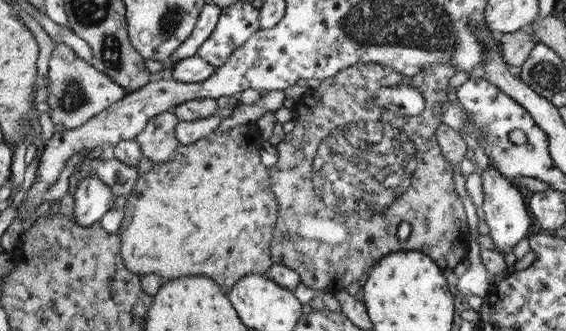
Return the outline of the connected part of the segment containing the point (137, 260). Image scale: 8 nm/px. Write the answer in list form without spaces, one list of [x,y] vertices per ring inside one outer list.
[[[252,121],[244,122],[240,126],[235,126],[226,131],[214,130],[205,137],[188,144],[179,144],[167,161],[162,163],[154,163],[149,170],[138,175],[134,186],[127,194],[124,205],[124,216],[119,225],[118,234],[120,236],[120,256],[126,270],[134,272],[138,277],[142,274],[156,274],[160,278],[178,278],[178,276],[190,276],[190,274],[200,274],[200,276],[208,276],[212,278],[224,292],[228,292],[239,278],[243,276],[256,274],[264,275],[268,267],[272,265],[270,256],[270,241],[272,240],[272,232],[277,219],[278,204],[276,198],[270,190],[268,184],[268,170],[260,160],[260,149],[265,144],[260,138],[260,132],[256,124]]]

